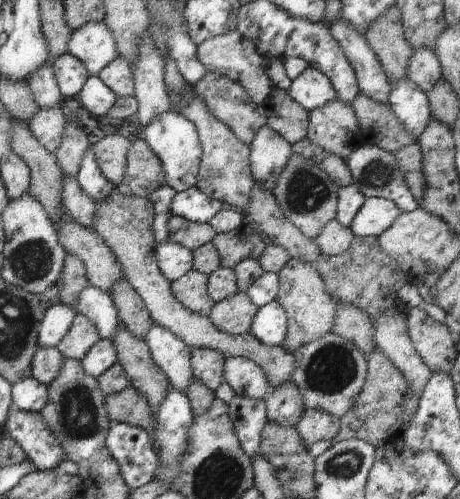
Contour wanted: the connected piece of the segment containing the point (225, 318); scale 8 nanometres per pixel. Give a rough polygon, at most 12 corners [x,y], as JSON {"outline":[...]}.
{"outline":[[247,292],[214,302],[208,318],[223,333],[250,331],[259,308]]}

